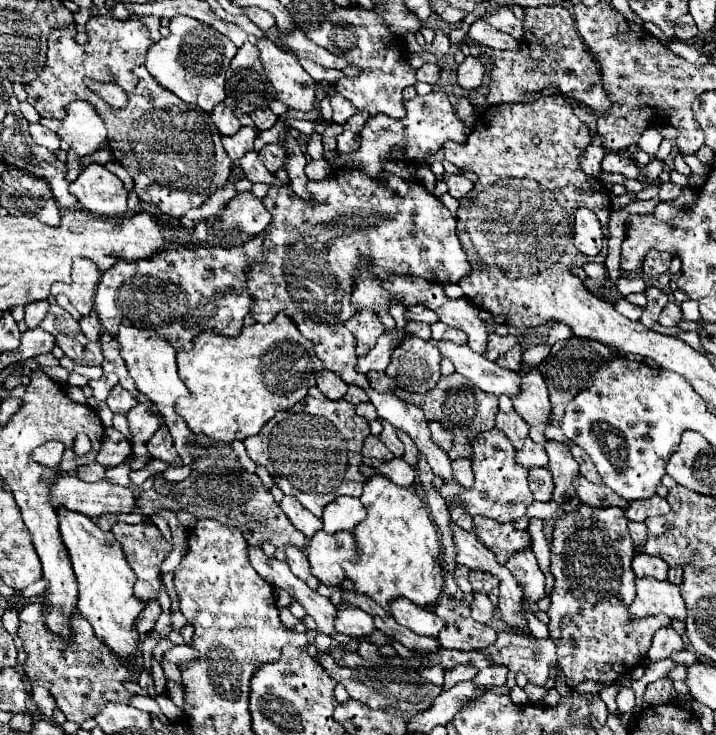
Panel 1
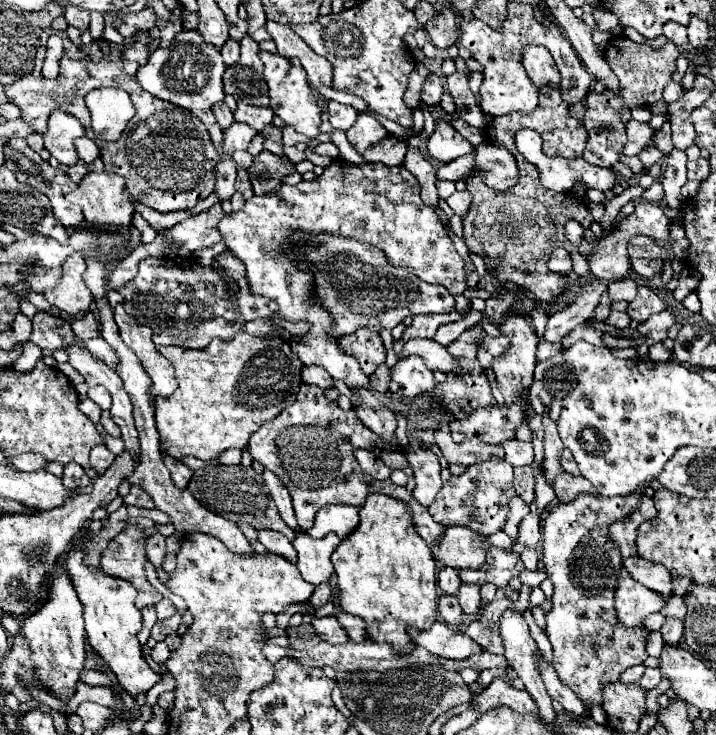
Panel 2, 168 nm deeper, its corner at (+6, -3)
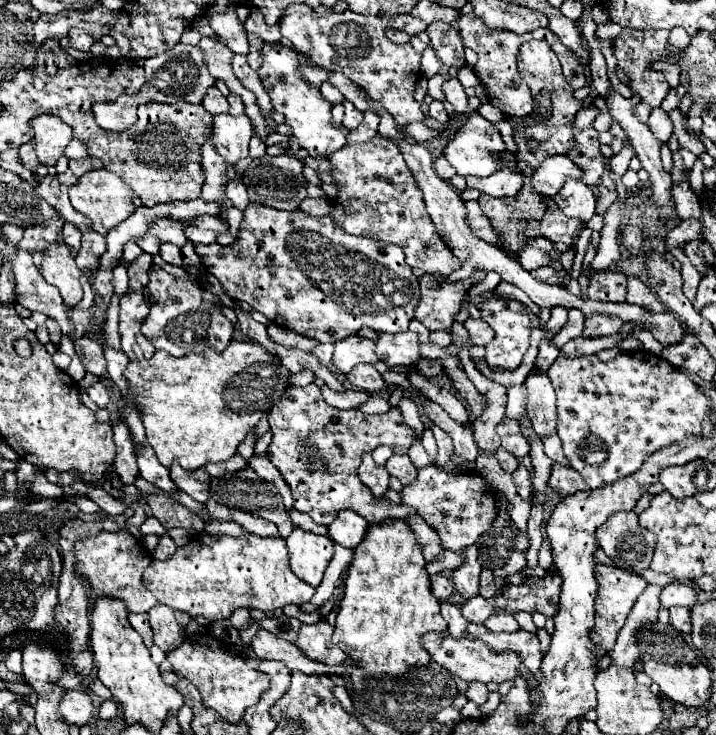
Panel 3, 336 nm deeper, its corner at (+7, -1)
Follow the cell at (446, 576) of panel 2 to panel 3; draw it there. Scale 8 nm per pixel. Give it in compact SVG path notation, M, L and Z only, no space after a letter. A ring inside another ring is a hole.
M433 574L431 576L431 590L437 600L447 600L453 594L453 582L447 574Z

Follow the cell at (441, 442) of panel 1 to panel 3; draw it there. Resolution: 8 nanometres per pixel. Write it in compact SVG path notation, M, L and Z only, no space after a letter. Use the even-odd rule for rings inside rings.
M497 448L493 456L497 458L499 466L501 466L505 472L515 472L517 466L519 466L519 462L517 462L517 460L515 460L515 458L505 450L505 448Z

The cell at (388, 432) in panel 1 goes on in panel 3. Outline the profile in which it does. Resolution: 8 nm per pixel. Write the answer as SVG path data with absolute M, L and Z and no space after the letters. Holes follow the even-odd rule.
M395 454L385 462L385 468L389 470L391 476L397 476L403 486L409 486L417 478L417 470L415 470L413 462L409 460L409 456L397 456Z

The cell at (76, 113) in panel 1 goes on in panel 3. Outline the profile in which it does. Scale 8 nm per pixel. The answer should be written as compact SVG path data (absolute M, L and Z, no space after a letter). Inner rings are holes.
M37 116L31 120L31 126L35 130L35 152L37 158L47 164L55 166L57 160L63 156L65 146L73 138L73 130L61 120L53 116Z

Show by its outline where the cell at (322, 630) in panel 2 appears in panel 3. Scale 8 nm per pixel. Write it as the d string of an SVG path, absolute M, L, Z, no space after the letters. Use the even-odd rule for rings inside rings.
M319 620L317 624L303 624L297 636L297 646L309 656L315 658L319 662L325 664L335 664L335 662L343 662L343 658L348 658L343 654L343 650L339 650L339 646L335 646L331 642L331 634L333 634L333 626L327 620Z

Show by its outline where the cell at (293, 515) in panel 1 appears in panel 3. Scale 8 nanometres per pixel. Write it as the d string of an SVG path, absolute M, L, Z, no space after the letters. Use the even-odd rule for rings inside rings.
M253 456L253 458L249 460L249 466L259 474L259 478L271 482L271 484L277 488L277 492L283 496L285 510L289 512L289 510L293 508L293 496L291 496L291 490L289 490L287 482L283 480L283 476L279 474L279 470L269 462L269 458L267 458L267 456Z

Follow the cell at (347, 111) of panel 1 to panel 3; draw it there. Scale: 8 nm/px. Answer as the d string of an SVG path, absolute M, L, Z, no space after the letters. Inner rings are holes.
M343 100L343 108L345 108L345 118L343 118L343 126L347 128L347 130L353 130L353 128L357 128L359 126L359 122L363 120L363 114L351 104L351 102L347 102L347 100Z

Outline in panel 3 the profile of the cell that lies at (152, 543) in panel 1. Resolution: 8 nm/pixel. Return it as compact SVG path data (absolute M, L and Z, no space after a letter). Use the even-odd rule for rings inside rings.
M127 530L119 532L99 532L87 540L75 544L75 556L79 562L77 572L91 582L91 596L117 596L127 602L129 612L149 612L157 598L143 586L141 574L151 562L151 556L143 548L143 544L133 538Z

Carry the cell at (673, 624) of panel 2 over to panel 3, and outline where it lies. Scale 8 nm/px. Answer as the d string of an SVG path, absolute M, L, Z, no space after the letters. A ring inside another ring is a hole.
M673 606L673 608L669 608L669 614L671 614L671 626L675 626L683 634L689 634L691 632L689 610L683 610L681 606Z

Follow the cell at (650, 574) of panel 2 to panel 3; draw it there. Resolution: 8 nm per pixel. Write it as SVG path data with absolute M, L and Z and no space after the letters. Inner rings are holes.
M671 582L661 588L659 602L661 602L661 608L671 608L671 606L691 608L691 606L695 606L695 590L685 584Z

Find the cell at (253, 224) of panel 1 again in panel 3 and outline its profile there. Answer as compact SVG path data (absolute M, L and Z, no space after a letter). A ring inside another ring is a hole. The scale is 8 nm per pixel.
M157 220L151 224L151 230L137 240L137 244L143 248L147 254L157 254L159 246L163 242L171 242L179 248L187 244L187 234L183 230L183 222L173 222L173 220Z

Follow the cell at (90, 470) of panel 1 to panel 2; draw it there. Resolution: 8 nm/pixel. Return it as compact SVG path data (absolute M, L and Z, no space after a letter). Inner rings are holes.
M70 462L64 466L64 472L62 472L62 484L68 488L68 490L74 490L78 486L88 486L92 480L86 476L84 468L76 462Z

